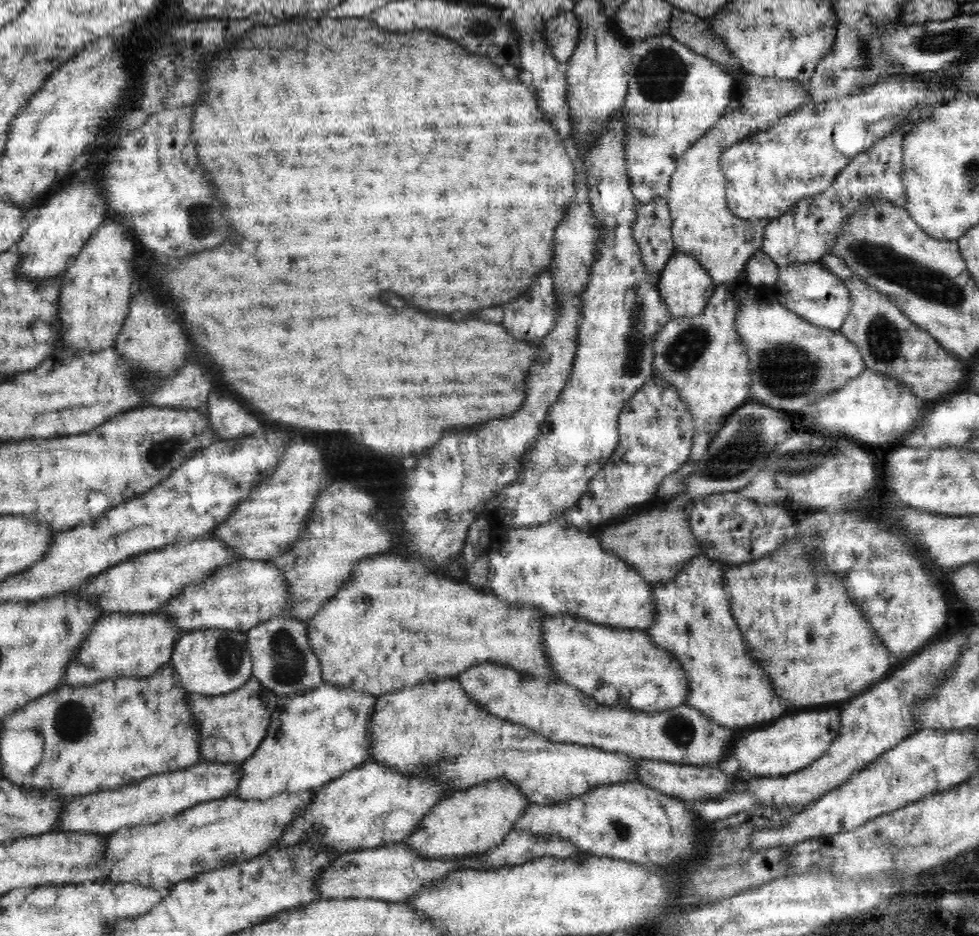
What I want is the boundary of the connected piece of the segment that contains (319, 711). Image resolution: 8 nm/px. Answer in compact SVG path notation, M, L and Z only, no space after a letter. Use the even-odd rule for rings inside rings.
M324 682L296 698L289 696L286 700L286 695L278 696L278 708L272 714L267 736L256 752L241 764L241 780L231 796L242 800L263 801L280 793L314 792L368 761L372 745L370 722L376 700L374 695Z

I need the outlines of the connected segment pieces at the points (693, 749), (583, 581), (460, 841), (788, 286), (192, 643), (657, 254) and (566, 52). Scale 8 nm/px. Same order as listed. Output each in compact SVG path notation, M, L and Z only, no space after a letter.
M490 662L471 666L458 675L458 680L469 700L483 706L488 713L524 726L556 743L625 753L635 760L659 760L698 767L724 760L734 744L732 730L710 720L688 704L650 714L627 706L604 706L560 680L542 680Z
M563 517L528 528L510 528L504 532L503 544L494 544L488 554L488 586L500 600L514 605L524 603L538 607L543 614L570 615L591 623L625 629L646 631L654 624L656 607L652 592L656 584L650 584L630 568L622 558L606 552L599 543L595 531L582 531L565 524Z
M505 780L476 784L463 791L454 791L428 810L416 826L416 832L404 843L411 852L431 859L454 859L464 855L484 854L498 844L526 812L531 802L520 789Z
M820 262L795 263L780 270L774 287L784 296L784 306L788 310L810 324L833 331L840 331L853 304L848 287Z
M216 628L195 629L182 634L176 642L171 661L186 690L195 695L218 696L243 687L253 675L246 636L246 633L236 630Z
M667 196L637 205L632 235L640 248L646 271L656 284L675 252L671 231L672 219Z
M574 11L559 12L545 26L544 39L560 64L568 63L578 44L579 20Z

